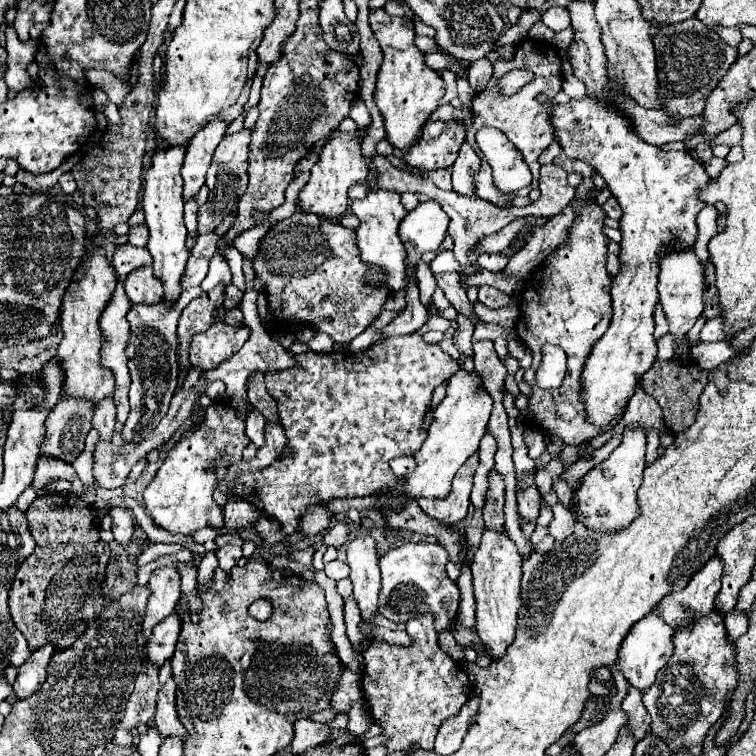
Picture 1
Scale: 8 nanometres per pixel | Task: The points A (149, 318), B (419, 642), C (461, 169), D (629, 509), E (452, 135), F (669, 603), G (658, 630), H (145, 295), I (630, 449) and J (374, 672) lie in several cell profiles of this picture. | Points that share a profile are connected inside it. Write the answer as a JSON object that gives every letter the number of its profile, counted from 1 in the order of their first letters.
{"A":1,"B":2,"C":3,"D":4,"E":5,"F":6,"G":7,"H":8,"I":4,"J":2}

